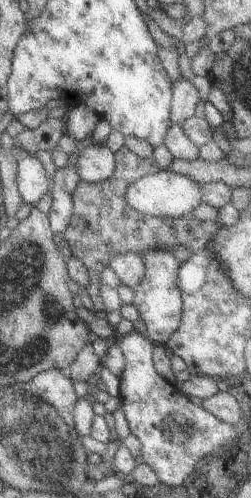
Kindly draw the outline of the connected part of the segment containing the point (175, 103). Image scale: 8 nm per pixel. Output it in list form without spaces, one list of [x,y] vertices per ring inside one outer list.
[[[180,76],[176,78],[171,86],[169,106],[171,124],[181,124],[184,119],[190,118],[198,101],[198,93],[192,82]]]

